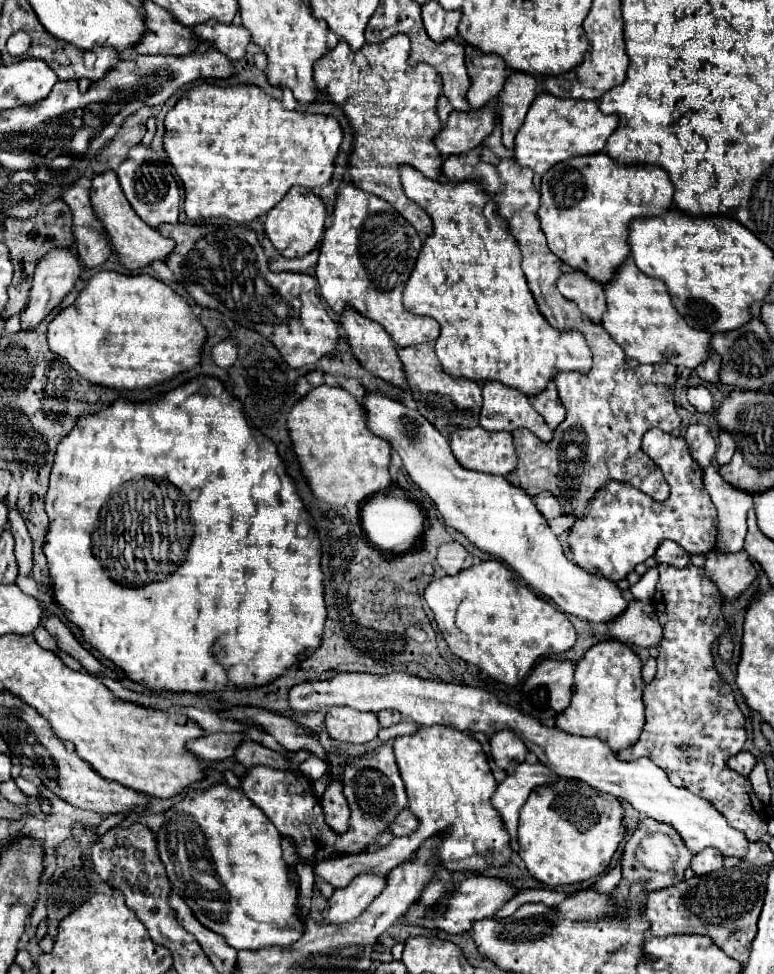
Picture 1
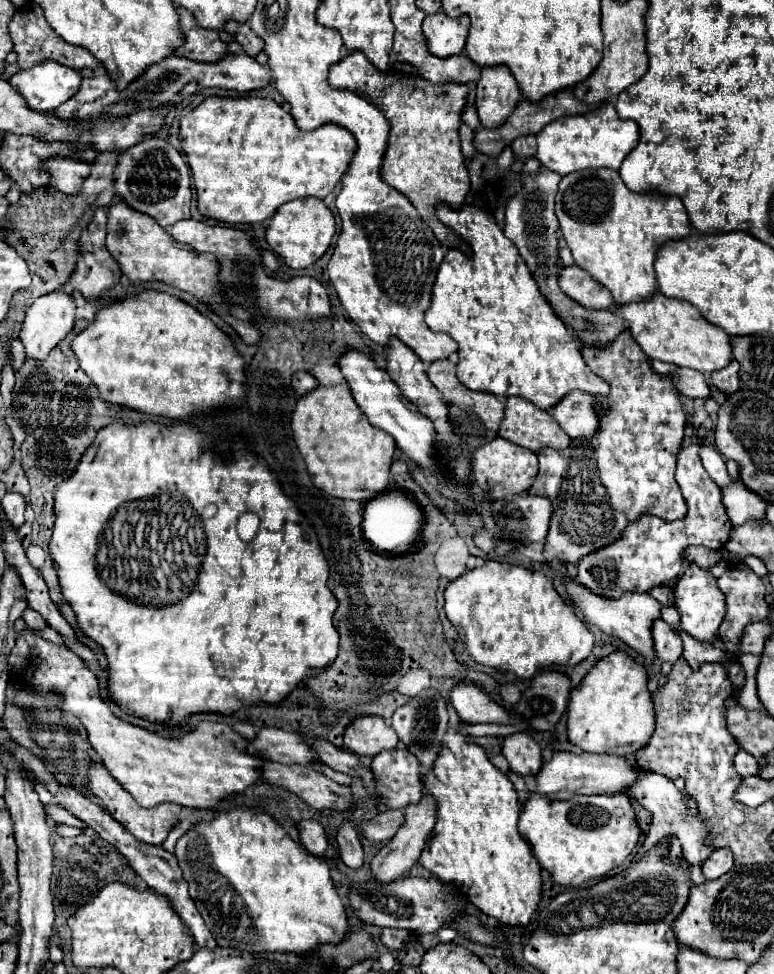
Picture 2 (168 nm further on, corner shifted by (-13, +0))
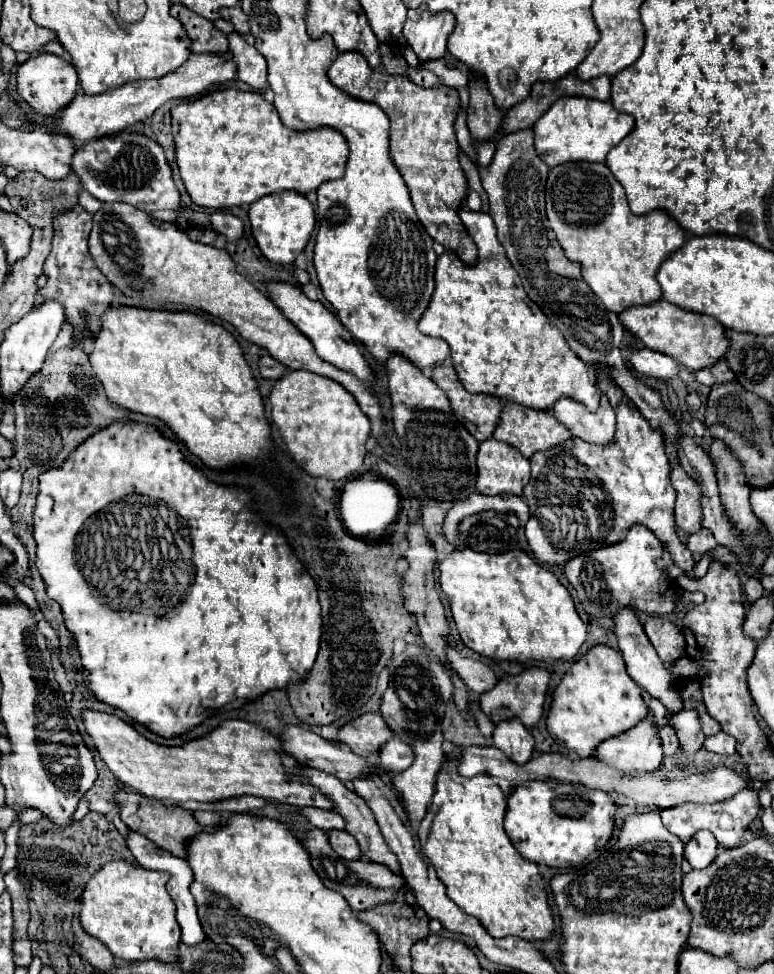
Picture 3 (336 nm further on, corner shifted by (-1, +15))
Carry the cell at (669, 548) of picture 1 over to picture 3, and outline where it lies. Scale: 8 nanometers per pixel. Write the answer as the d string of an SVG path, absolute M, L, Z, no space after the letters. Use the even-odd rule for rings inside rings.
M702 528L700 532L690 534L690 538L688 538L688 548L690 548L692 552L706 554L706 552L710 552L710 550L716 548L716 540L714 540L712 532L708 532L706 528Z

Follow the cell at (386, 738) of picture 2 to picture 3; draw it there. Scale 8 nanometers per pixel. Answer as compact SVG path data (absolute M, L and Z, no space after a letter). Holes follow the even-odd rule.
M380 712L362 714L350 724L340 728L338 740L350 746L350 750L358 756L378 756L382 746L392 738L392 730L380 716Z

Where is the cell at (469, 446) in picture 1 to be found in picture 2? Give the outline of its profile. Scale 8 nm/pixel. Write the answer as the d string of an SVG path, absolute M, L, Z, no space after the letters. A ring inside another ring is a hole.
M492 439L492 443L486 443L478 447L472 455L472 475L476 483L482 489L488 489L494 499L508 499L514 493L526 491L538 473L538 457L528 451L526 447L520 447L508 439Z

